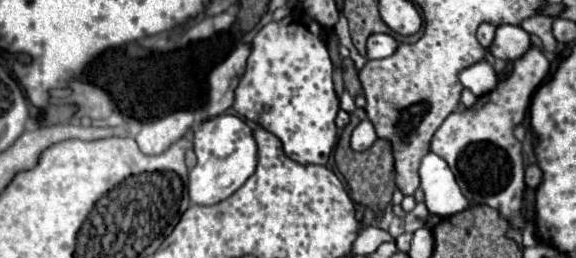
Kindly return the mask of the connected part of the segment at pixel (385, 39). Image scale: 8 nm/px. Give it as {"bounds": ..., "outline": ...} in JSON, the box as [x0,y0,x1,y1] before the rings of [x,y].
{"bounds":[367,35,397,59],"outline":[[[371,35],[367,41],[369,59],[383,59],[397,51],[397,41],[391,35]]]}

